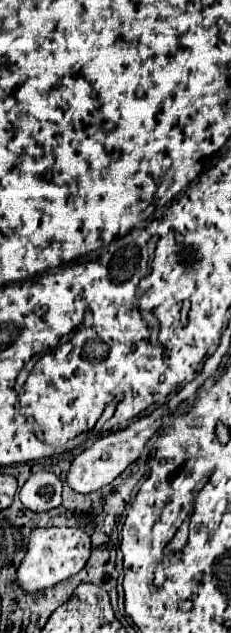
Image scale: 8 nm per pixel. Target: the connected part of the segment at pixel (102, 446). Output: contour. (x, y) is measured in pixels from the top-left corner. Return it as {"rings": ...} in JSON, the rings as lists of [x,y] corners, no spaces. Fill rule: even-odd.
{"rings":[[[156,409],[154,413],[136,419],[134,423],[130,423],[126,429],[116,431],[112,435],[106,435],[102,439],[98,439],[92,447],[88,447],[86,451],[82,451],[70,465],[66,483],[70,485],[70,489],[74,489],[76,493],[92,493],[96,489],[106,487],[108,483],[112,483],[130,463],[134,463],[144,445],[148,443],[148,439],[162,427],[162,409]]]}

